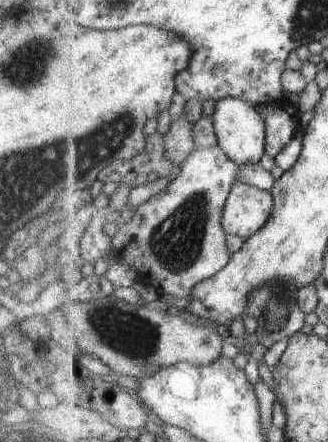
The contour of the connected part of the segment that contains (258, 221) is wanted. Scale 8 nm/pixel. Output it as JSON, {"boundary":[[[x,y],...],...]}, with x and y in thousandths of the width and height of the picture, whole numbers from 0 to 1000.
{"boundary":[[[744,410],[713,416],[680,480],[680,514],[692,529],[756,543],[826,493],[838,443]]]}

